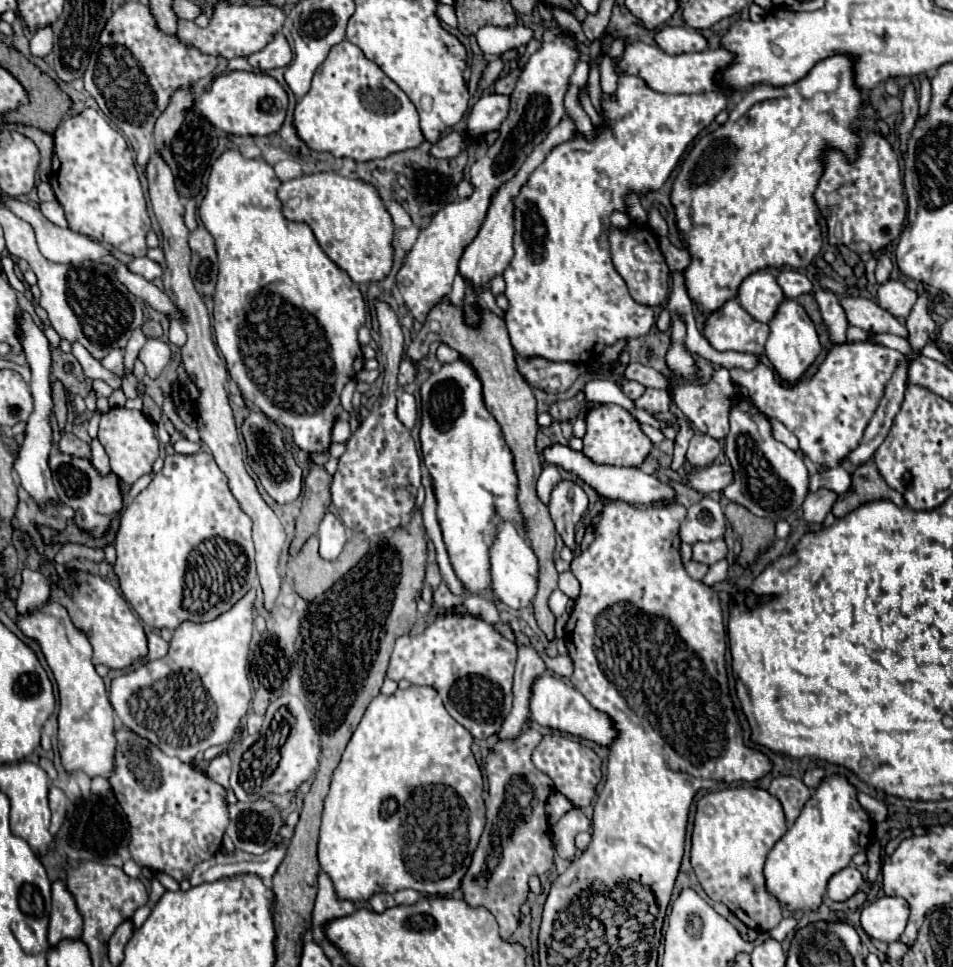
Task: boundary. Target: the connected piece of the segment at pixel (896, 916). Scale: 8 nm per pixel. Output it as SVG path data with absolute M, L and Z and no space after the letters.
M882 896L862 908L860 924L864 932L880 942L894 942L908 922L908 904L900 896Z

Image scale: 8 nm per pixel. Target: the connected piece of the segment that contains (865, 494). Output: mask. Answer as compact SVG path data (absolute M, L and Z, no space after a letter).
M868 460L852 472L852 486L844 496L842 494L838 496L838 500L832 506L832 514L836 518L842 518L848 512L852 512L854 508L858 508L866 502L874 502L874 500L890 500L900 508L904 506L902 494L894 492L880 476L876 464L872 460Z

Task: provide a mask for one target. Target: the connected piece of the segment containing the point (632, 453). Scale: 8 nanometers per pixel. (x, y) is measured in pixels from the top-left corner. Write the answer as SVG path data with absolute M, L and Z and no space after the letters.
M604 404L588 414L588 432L584 436L584 454L596 464L608 466L640 466L648 456L652 442L640 430L636 418L616 404Z

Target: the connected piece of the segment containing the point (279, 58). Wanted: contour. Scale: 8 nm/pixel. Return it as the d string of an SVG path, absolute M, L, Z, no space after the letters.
M278 32L266 48L262 48L260 52L254 52L252 56L248 56L248 62L254 68L260 68L262 72L268 72L272 68L288 66L290 60L292 60L292 52L290 52L290 46L288 46L282 32Z

